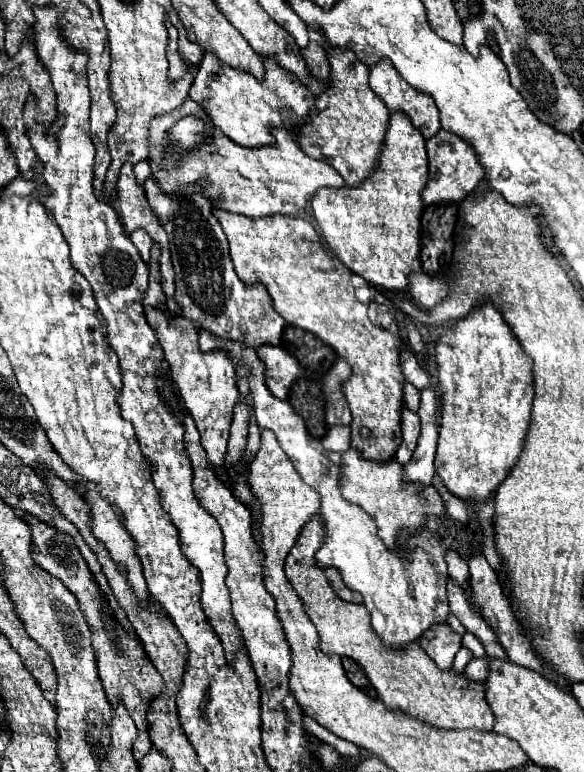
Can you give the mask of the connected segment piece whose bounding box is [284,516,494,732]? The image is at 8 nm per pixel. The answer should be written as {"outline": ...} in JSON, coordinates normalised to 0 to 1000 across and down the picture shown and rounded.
{"outline":[[[545,668],[521,681],[486,733],[493,754],[514,772],[521,790],[545,816],[548,842],[558,847],[596,850],[613,858],[664,917],[682,917],[750,943],[815,943],[839,948],[846,938],[846,925],[839,922],[839,915],[832,909],[832,886],[808,883],[795,873],[784,873],[777,868],[750,868],[743,855],[729,850],[729,845],[723,845],[719,834],[702,834],[695,845],[682,845],[682,839],[661,839],[654,829],[647,829],[647,821],[637,816],[634,795],[627,793],[627,788],[620,782],[582,777],[565,762],[555,738],[541,736],[538,718],[545,715],[551,702],[555,679]]]}

